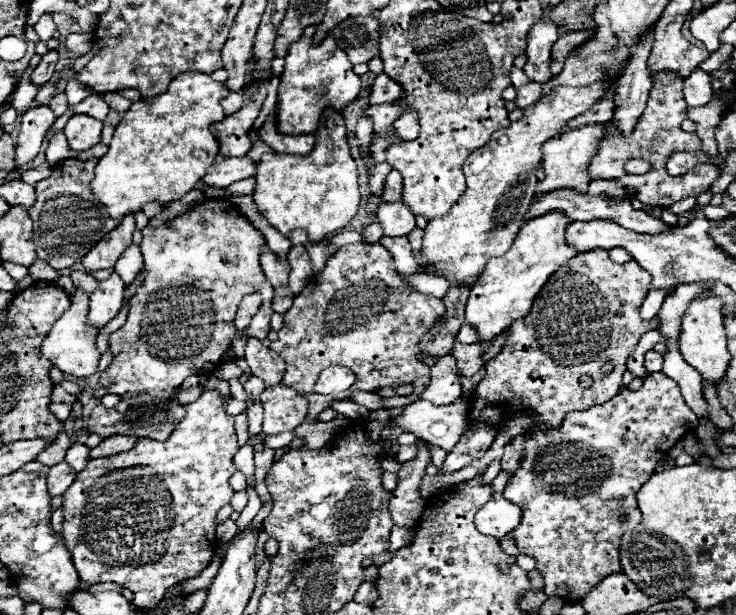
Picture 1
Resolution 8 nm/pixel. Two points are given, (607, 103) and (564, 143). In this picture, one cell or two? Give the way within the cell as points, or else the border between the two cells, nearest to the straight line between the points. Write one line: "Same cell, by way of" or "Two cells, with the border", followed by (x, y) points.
Two cells, with the border (562, 132), (578, 128), (579, 126), (584, 126), (585, 124), (603, 123), (604, 125), (606, 125)

